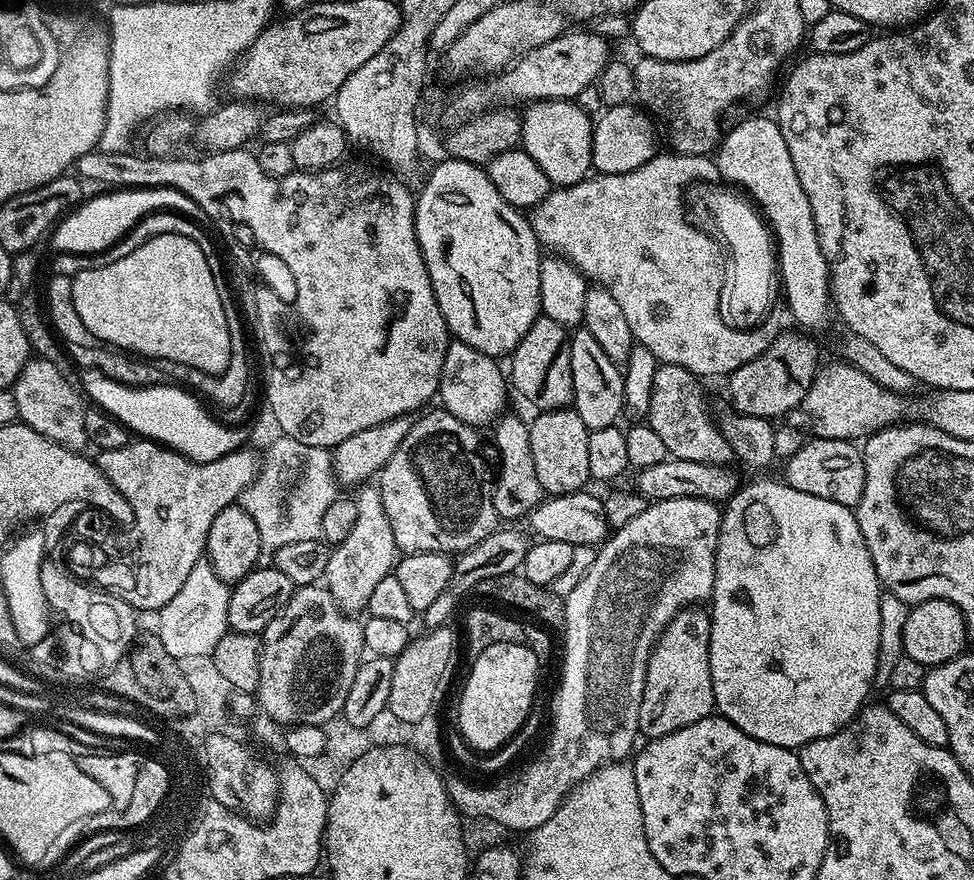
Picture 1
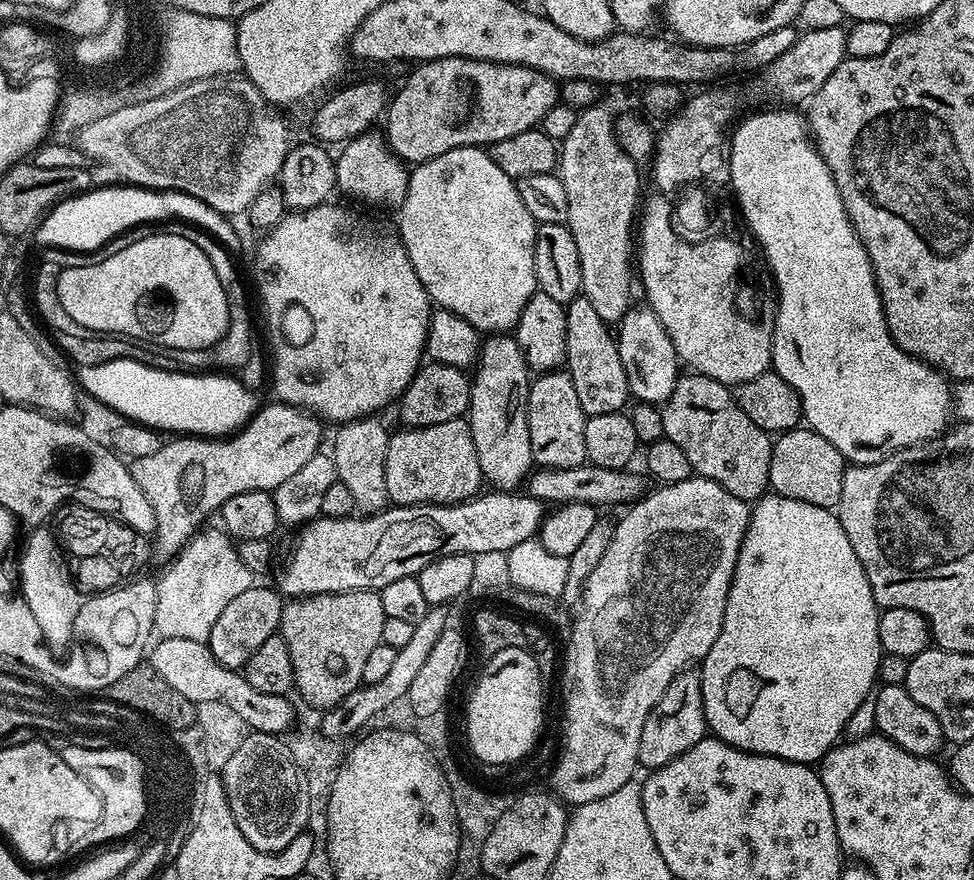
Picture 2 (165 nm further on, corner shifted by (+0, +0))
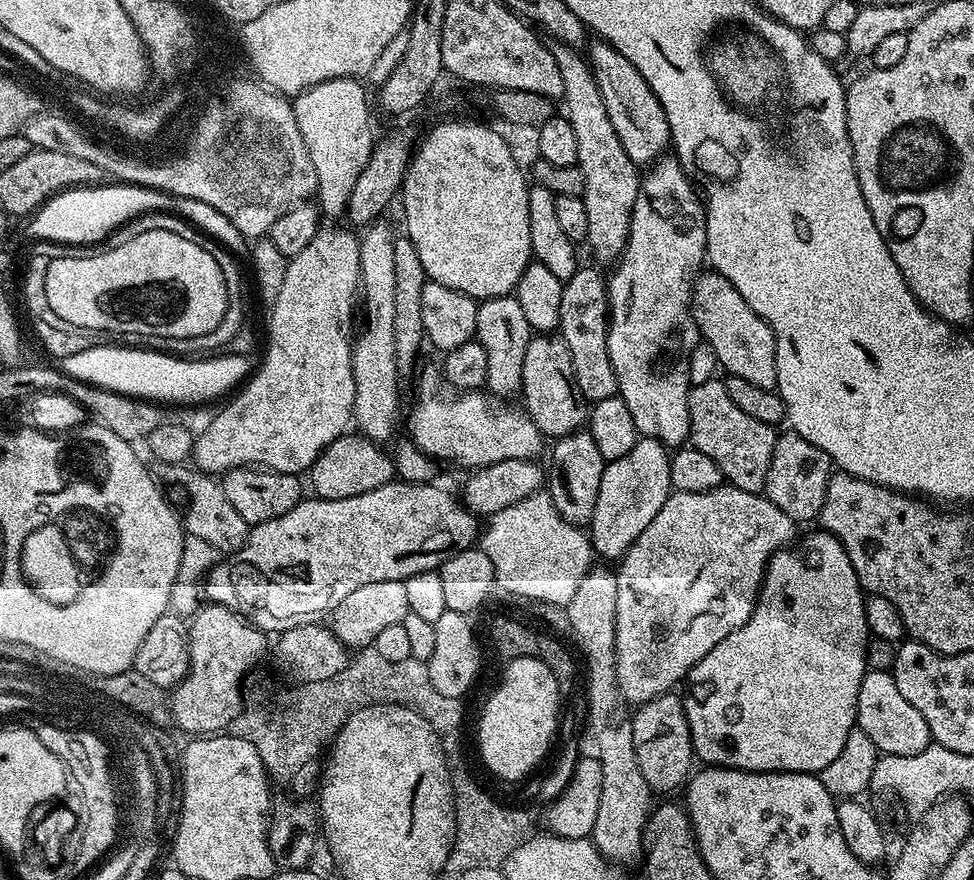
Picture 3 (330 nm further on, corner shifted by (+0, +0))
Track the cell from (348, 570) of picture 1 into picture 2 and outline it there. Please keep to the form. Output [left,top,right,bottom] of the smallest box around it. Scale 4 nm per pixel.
[330,418,390,514]

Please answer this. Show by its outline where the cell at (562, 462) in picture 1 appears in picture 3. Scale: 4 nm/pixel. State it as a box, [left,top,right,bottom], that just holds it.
[520,334,590,438]

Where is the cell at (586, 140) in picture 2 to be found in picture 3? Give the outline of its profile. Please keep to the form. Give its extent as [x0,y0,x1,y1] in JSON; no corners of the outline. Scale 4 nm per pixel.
[548,40,642,262]

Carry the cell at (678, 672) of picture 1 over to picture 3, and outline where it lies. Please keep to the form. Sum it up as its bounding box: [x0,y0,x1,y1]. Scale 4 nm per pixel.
[630,691,694,793]

